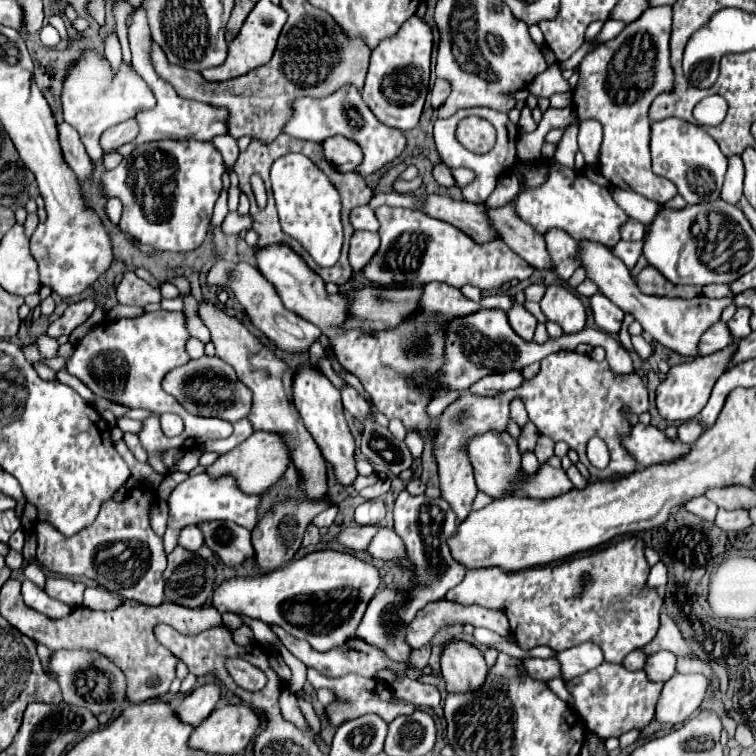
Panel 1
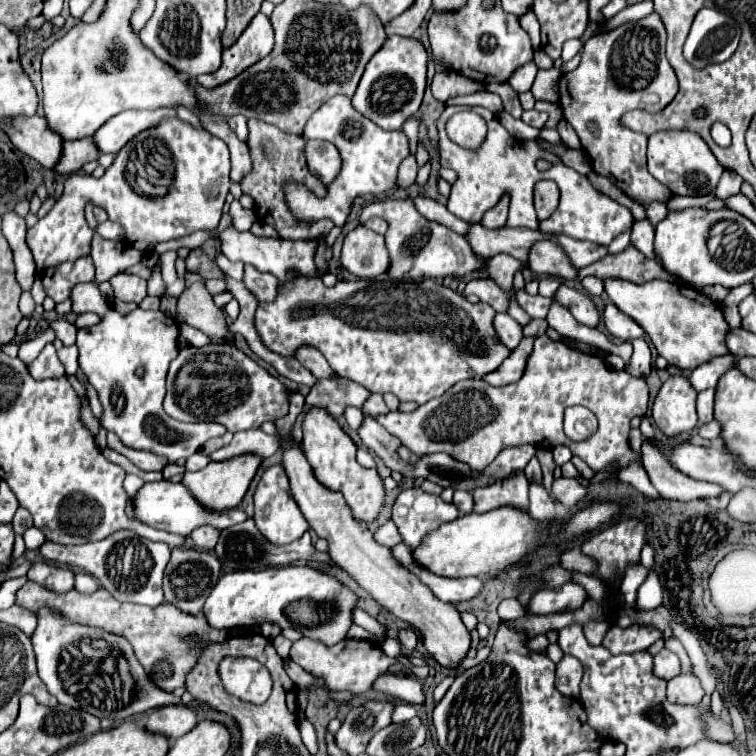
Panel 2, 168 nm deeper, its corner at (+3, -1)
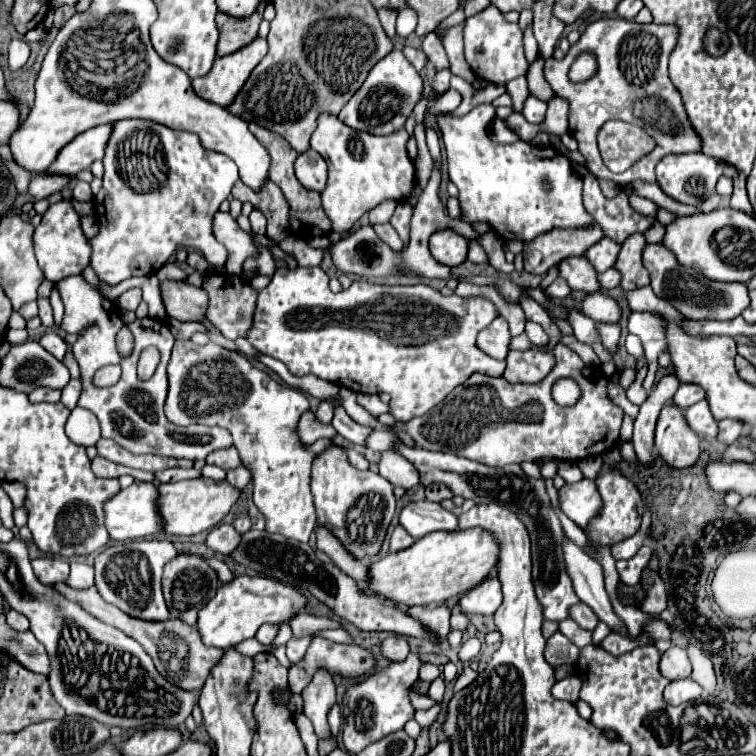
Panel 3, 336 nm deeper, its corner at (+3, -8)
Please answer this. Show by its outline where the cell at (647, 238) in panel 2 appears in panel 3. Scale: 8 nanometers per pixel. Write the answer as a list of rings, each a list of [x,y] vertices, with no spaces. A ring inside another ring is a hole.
[[[646,244],[642,260],[650,272],[656,296],[664,300],[668,298],[668,302],[690,320],[732,320],[750,304],[746,284],[720,284],[708,280],[700,272],[692,272],[690,268],[676,264],[676,256],[672,256],[672,252],[668,252],[668,248],[662,244]]]

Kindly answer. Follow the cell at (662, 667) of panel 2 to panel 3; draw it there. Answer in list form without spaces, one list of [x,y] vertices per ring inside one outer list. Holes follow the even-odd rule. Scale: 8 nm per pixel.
[[[670,646],[670,650],[666,650],[662,654],[660,672],[670,682],[680,680],[680,678],[688,678],[690,672],[692,672],[692,668],[690,668],[690,660],[688,660],[686,652],[682,648],[678,648],[678,646]]]

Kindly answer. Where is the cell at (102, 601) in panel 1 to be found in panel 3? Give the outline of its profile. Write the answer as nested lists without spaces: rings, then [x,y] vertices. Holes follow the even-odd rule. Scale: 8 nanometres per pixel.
[[[70,564],[70,576],[66,580],[74,588],[88,588],[94,584],[94,568],[88,564]]]

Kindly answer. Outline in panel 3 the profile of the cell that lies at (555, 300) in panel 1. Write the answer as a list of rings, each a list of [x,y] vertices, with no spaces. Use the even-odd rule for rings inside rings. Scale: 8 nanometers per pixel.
[[[600,292],[588,294],[580,304],[580,312],[584,316],[592,318],[594,322],[604,322],[604,324],[614,324],[620,318],[620,308],[618,308],[616,300],[612,300],[606,294],[600,294]]]

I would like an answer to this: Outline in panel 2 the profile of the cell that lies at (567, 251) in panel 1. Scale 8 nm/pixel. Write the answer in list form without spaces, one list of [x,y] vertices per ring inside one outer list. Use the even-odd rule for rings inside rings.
[[[558,237],[556,243],[568,253],[568,257],[572,259],[572,263],[578,269],[600,261],[608,253],[608,249],[604,245],[590,243],[590,241],[578,241],[578,239],[572,239],[572,237]]]

